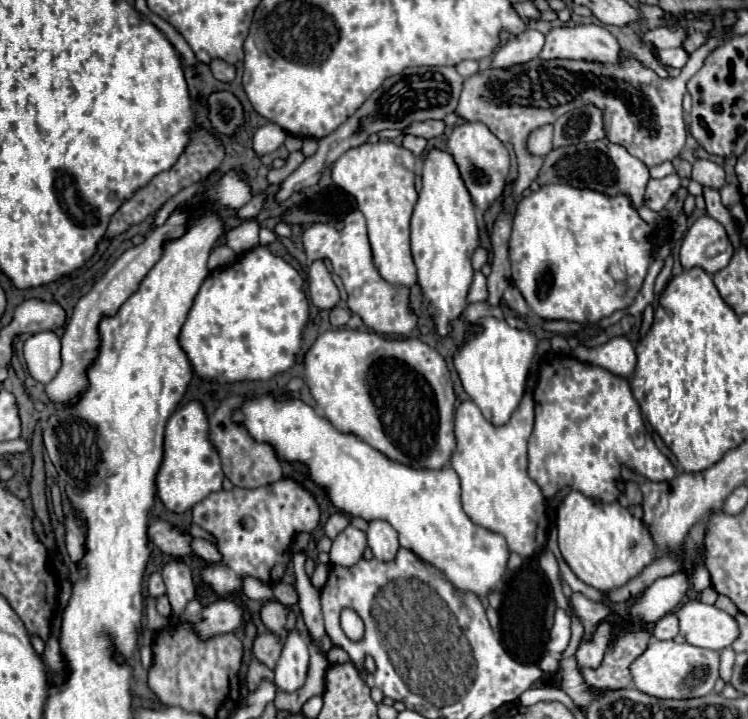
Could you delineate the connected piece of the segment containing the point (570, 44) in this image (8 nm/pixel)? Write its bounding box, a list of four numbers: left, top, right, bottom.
[540,26,620,62]

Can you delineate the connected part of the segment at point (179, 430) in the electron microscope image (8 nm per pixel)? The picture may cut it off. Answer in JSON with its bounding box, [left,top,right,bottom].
[156,402,222,514]

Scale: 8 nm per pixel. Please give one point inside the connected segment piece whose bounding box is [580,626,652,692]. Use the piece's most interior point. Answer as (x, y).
(614, 673)

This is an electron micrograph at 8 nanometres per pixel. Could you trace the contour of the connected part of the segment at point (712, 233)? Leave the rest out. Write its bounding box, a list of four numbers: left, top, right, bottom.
[680,216,732,274]

